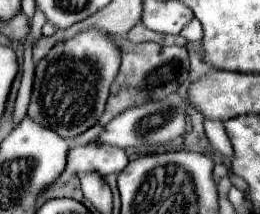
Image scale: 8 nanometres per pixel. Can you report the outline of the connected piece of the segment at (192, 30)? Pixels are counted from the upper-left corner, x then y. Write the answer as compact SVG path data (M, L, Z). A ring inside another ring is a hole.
M194 17L194 19L180 31L180 35L182 35L186 41L190 41L190 43L200 43L200 39L202 39L202 25L200 25L200 21Z

